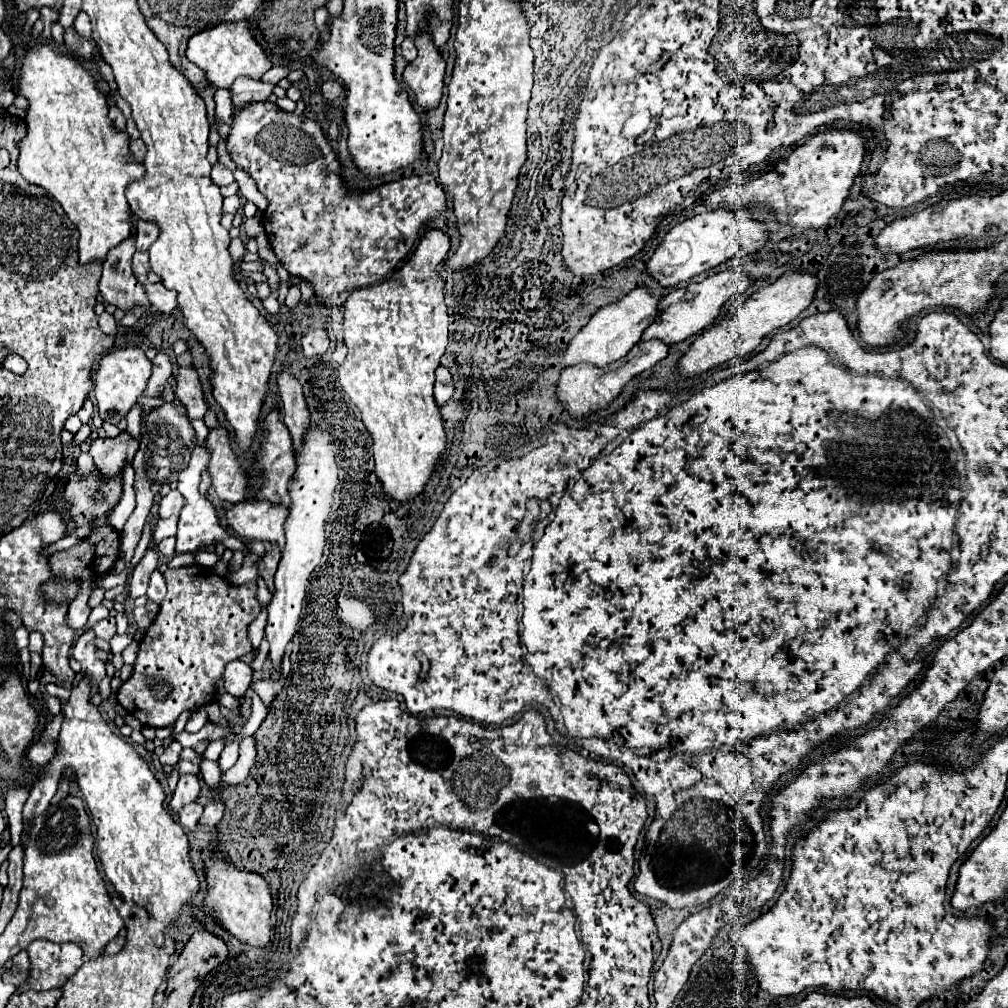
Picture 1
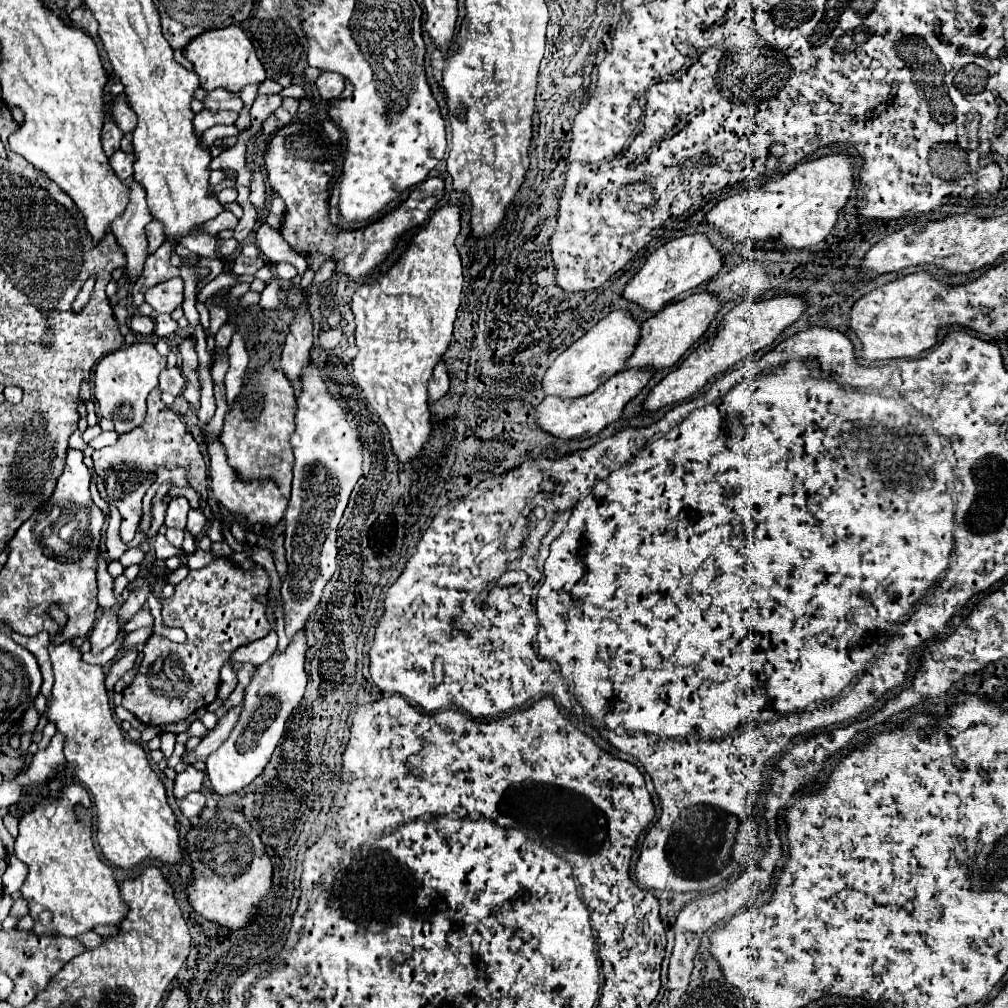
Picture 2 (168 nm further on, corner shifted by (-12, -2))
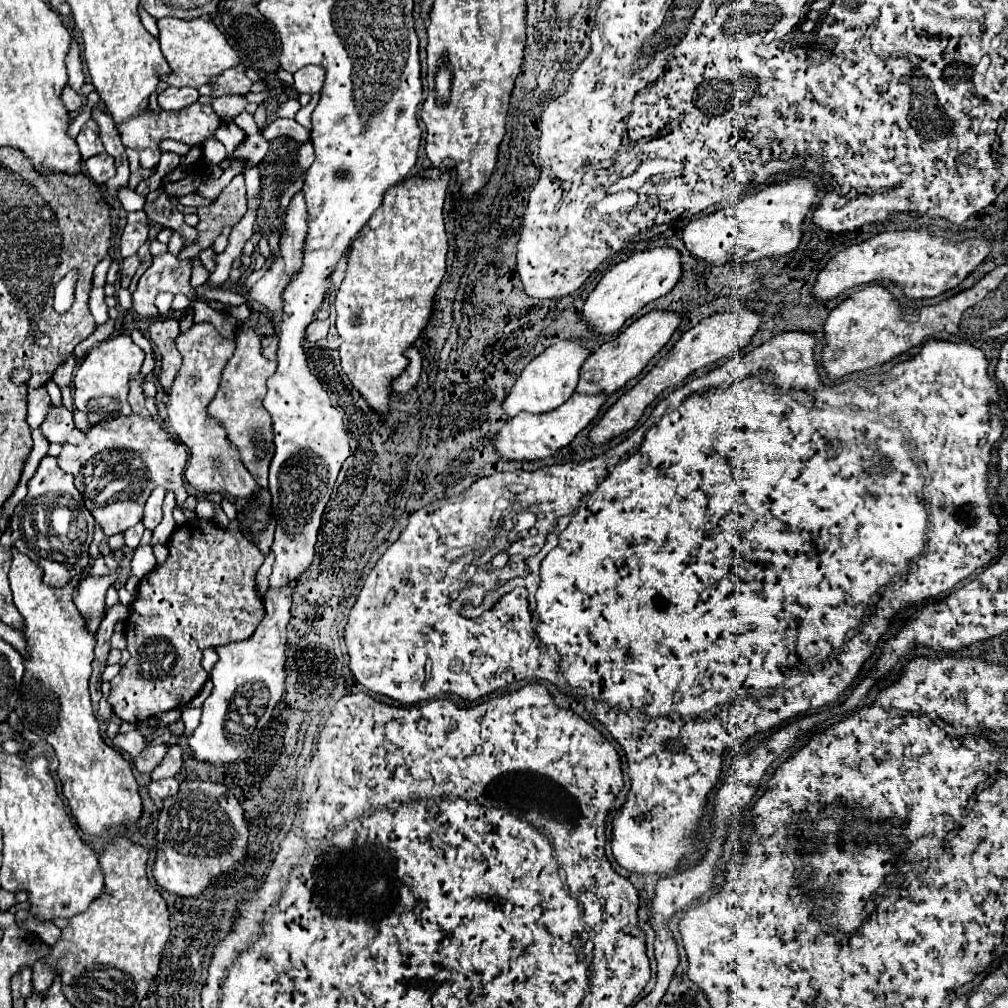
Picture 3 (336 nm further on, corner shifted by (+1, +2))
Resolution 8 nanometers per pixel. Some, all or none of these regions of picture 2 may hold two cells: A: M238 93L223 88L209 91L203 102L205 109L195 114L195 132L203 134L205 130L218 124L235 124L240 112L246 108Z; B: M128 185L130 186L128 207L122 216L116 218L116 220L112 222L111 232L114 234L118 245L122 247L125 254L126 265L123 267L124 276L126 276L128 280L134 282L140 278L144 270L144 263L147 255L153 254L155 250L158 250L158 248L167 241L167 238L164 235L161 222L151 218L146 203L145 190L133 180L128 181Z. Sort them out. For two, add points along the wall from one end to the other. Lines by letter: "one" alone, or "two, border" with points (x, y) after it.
A: two, border (205, 109), (233, 110), (238, 115)
B: two, border (153, 219), (144, 227), (147, 240), (146, 250), (149, 253)

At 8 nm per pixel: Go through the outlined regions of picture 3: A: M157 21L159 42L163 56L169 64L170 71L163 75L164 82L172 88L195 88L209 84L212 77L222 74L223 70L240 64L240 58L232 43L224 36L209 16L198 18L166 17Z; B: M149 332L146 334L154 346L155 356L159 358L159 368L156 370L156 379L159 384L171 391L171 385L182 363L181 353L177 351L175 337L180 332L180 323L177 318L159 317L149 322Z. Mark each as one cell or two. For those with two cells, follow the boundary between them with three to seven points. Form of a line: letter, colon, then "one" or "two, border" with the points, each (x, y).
A: one
B: one

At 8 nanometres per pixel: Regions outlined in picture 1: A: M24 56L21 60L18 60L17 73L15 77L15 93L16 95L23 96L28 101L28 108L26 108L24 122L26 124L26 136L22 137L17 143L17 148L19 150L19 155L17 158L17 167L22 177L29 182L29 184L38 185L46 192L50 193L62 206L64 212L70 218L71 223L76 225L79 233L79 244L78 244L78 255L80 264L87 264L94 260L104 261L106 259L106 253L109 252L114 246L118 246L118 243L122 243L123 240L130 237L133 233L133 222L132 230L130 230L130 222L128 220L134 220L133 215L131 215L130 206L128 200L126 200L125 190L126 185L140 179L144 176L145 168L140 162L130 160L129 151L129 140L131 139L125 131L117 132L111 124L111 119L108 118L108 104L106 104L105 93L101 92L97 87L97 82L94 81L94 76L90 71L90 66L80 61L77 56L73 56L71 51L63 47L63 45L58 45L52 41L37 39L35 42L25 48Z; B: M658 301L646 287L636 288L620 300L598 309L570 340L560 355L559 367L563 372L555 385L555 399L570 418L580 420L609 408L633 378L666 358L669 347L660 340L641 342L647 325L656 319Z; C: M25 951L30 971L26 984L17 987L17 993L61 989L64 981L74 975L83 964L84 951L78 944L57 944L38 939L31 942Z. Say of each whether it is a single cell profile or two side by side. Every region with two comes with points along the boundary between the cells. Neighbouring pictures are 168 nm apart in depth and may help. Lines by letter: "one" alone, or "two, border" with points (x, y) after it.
A: one
B: two, border (640, 341), (621, 358), (616, 359), (605, 367), (595, 367), (583, 362), (563, 369)
C: one

